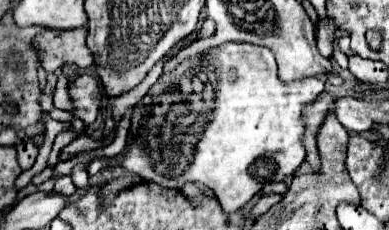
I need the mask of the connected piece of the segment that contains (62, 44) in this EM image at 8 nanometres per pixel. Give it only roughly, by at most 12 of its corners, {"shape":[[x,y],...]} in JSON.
{"shape":[[87,28],[43,30],[33,48],[47,72],[87,68]]}

